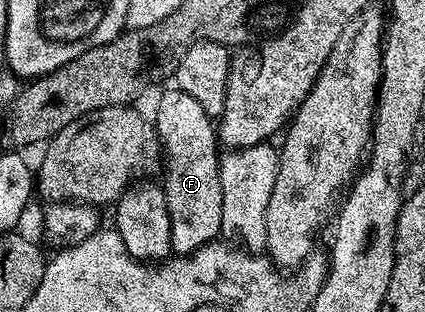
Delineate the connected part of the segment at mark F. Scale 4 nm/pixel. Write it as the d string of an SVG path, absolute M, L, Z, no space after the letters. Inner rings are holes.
M170 88L157 102L155 117L157 134L163 151L163 185L167 196L167 212L171 216L172 253L194 254L221 234L223 192L219 184L219 139L214 119L203 112L195 96Z

